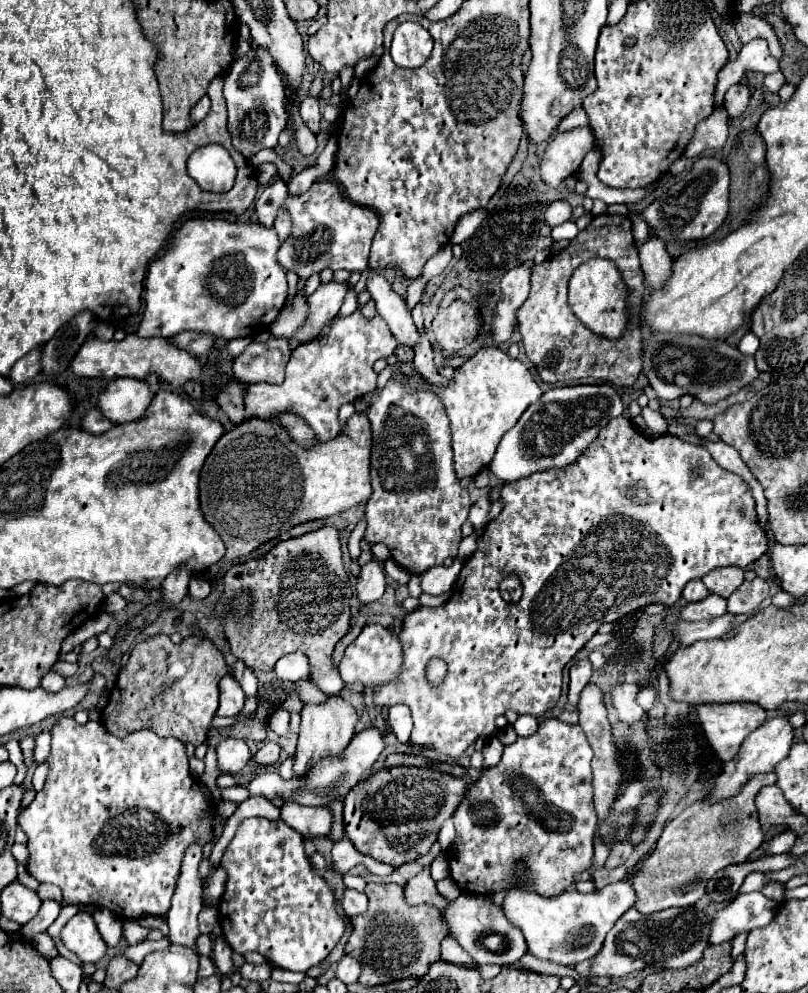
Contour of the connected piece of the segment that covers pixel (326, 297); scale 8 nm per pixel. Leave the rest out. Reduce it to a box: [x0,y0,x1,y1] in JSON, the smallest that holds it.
[293,283,349,345]

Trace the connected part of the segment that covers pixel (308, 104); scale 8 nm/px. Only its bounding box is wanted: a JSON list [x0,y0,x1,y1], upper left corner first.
[301,97,321,135]

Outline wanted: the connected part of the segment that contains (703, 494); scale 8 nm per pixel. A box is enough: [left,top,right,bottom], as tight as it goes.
[373,415,767,757]

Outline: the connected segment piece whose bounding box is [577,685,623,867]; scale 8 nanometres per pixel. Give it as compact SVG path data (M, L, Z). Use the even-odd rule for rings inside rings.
M587 685L579 697L577 709L579 709L579 725L585 731L589 745L593 747L593 753L595 753L593 755L593 789L595 789L595 811L597 811L597 833L595 833L595 843L593 843L595 845L593 867L601 867L601 865L605 865L605 859L609 855L609 847L601 839L599 827L607 821L609 809L623 789L623 771L617 763L617 747L613 743L613 737L611 737L611 723L607 721L607 711L603 705L603 693L595 685Z

